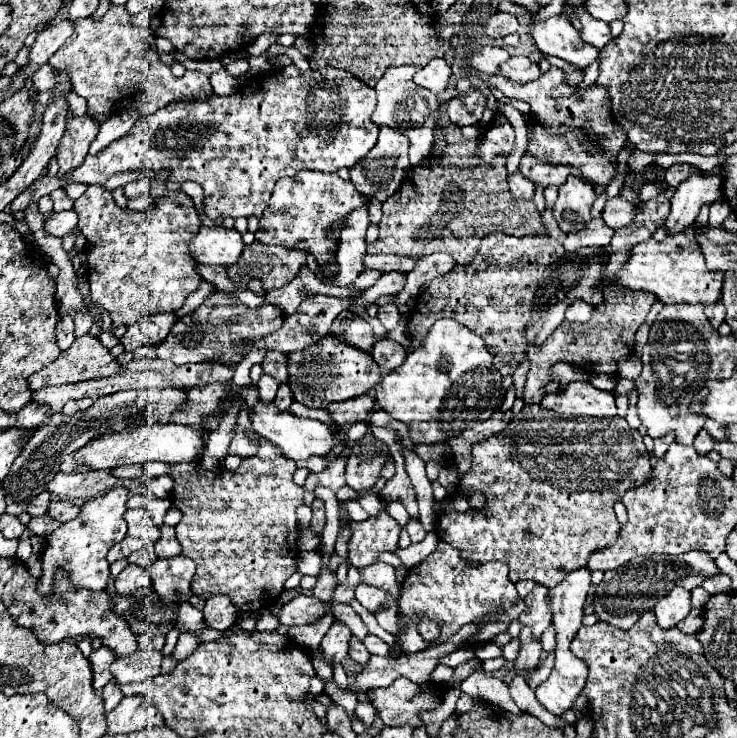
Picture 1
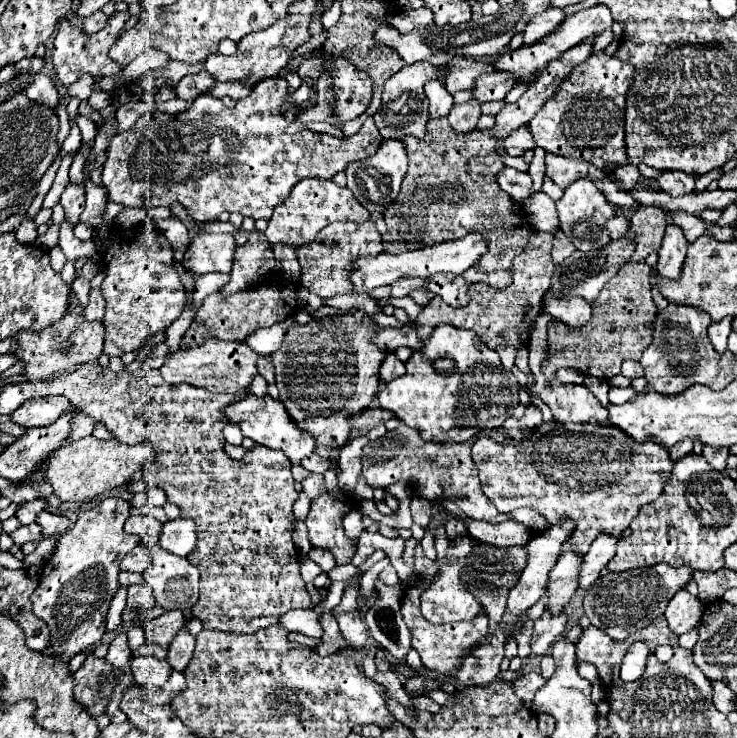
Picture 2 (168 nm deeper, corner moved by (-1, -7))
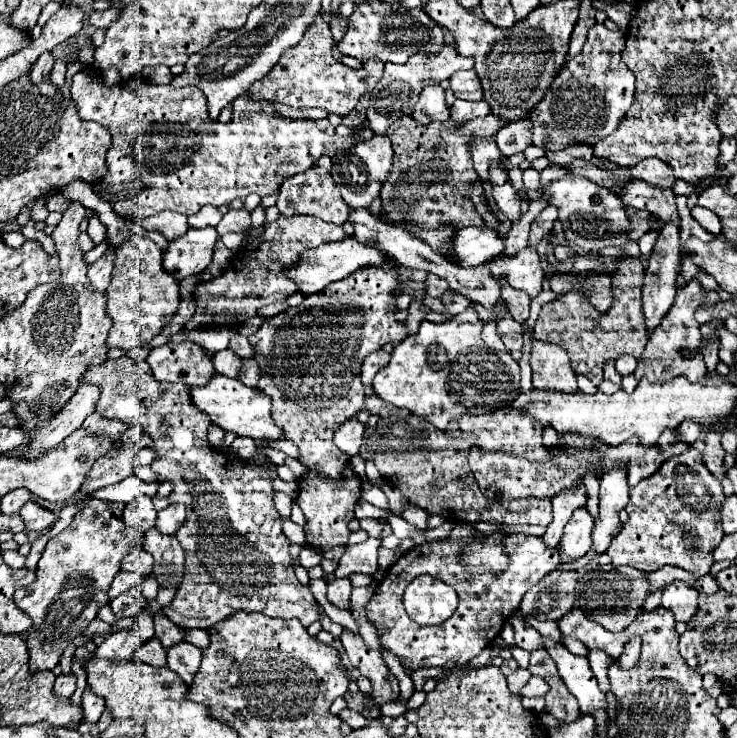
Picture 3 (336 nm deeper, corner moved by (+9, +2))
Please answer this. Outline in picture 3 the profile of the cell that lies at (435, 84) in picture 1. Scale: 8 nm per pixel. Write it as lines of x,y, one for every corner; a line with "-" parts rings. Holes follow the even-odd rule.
426,85
420,93
420,99
414,107
412,117
420,121
422,125
428,125
430,121
448,121
450,119
450,107
444,101
444,89
436,85

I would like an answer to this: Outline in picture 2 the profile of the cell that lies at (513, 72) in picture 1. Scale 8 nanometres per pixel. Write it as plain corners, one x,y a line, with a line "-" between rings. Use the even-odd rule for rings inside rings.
506,72
482,74
480,78
476,78
472,86
472,98
478,100
480,104
502,100
512,88
514,88
514,74
506,74

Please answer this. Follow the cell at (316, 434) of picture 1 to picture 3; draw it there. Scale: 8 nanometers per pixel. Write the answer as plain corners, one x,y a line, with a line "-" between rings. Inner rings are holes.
216,373
208,385
192,387
190,395
194,405
200,411
208,413
212,417
212,423
220,425
224,431
232,431
238,437
252,437
256,441
268,441
268,443
282,439
282,433
270,415
270,405
272,405
270,397
264,395
260,389
246,387
240,379
230,379

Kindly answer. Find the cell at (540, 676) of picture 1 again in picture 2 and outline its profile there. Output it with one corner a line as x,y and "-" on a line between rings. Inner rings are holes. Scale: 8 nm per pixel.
531,672
524,674
520,680
514,682
514,692
516,692
518,698
530,702
532,696
534,696
534,692
536,692
544,682
546,682
546,680
544,680
540,673

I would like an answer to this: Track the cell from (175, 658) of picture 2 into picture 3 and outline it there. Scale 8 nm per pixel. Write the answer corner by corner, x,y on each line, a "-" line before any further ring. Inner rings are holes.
180,641
176,645
172,645
168,649
168,667
180,675
180,679
190,685
192,683
192,677
194,673
198,671
200,667
200,659
202,659
202,653
198,647
194,647
192,643
188,641

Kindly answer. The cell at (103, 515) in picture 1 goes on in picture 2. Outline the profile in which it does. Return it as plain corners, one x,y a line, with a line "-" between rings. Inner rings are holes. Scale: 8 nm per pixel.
106,498
78,514
72,530
58,538
58,546
48,560
50,570
42,570
40,584
32,592
32,612
50,628
50,652
62,662
70,662
80,652
90,652
106,630
108,604
118,590
122,558
140,542
124,532
130,504
122,498

